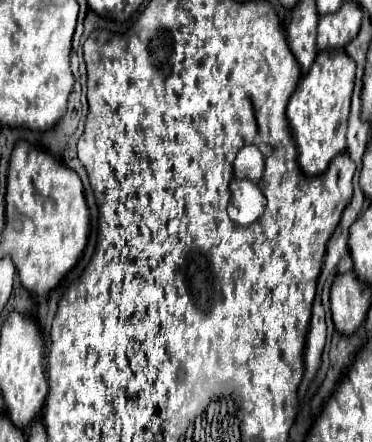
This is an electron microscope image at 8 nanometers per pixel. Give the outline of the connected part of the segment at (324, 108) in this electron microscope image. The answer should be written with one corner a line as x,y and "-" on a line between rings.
342,50
318,52
308,74
296,84
288,102
288,122
298,142
298,156
304,174
322,174
330,160
346,150
346,122
350,114
350,98
354,90
354,60

